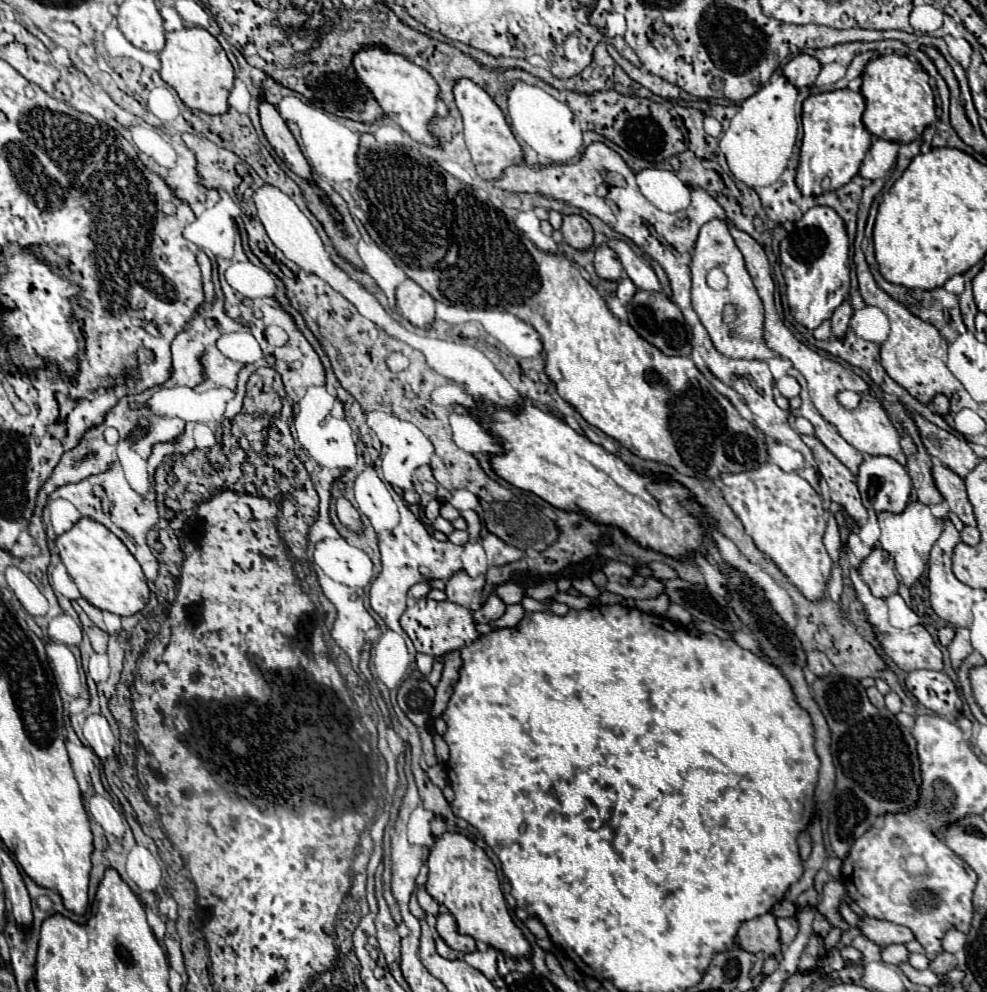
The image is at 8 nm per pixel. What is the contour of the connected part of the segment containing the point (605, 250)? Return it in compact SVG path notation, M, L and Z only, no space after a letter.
M600 245L596 247L596 257L594 257L594 267L596 267L596 273L602 277L602 279L620 279L622 275L622 267L620 267L620 259L618 255L608 247L608 245Z

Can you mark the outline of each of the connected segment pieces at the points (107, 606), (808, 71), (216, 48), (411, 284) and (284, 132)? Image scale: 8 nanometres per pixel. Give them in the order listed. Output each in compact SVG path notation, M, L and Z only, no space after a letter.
M80 517L72 529L58 535L56 547L82 597L94 607L116 615L134 615L148 603L150 589L140 563L134 559L128 547L102 523L90 517Z
M800 53L786 63L784 75L792 85L796 85L800 89L800 87L812 87L820 69L822 69L822 65L812 55Z
M192 27L166 33L166 47L160 51L160 77L176 89L184 105L210 115L224 115L228 111L228 95L234 85L234 69L222 45L206 29Z
M412 279L398 285L396 307L402 317L418 327L428 327L434 321L434 299Z
M264 95L260 97L258 111L260 111L260 123L262 123L262 129L264 129L264 135L270 141L270 145L276 149L278 157L282 157L284 163L294 173L298 173L298 175L302 175L306 179L312 179L308 161L304 159L294 135L290 133L288 123L282 119L278 109L264 99Z

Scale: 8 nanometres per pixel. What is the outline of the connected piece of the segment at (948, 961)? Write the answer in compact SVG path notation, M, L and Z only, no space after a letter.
M940 953L936 959L932 959L930 961L930 965L928 965L928 969L930 971L934 971L936 975L946 975L948 971L952 971L956 967L956 959L954 959L954 955L950 955L950 953Z

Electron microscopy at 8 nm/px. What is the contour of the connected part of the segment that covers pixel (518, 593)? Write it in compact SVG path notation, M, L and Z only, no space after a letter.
M502 583L502 585L496 585L496 591L494 591L504 603L520 603L520 599L524 597L524 589L520 585L514 585L514 583Z

